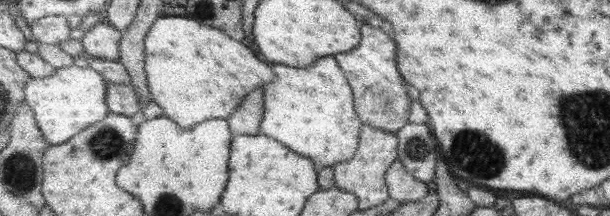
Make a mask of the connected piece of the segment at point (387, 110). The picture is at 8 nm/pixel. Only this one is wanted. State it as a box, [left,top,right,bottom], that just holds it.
[337,24,412,134]

